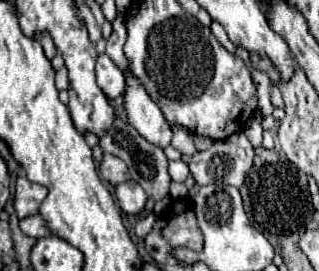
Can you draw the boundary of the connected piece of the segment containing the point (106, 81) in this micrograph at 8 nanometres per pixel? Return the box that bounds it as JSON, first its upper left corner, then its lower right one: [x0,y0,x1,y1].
[95,54,125,100]

